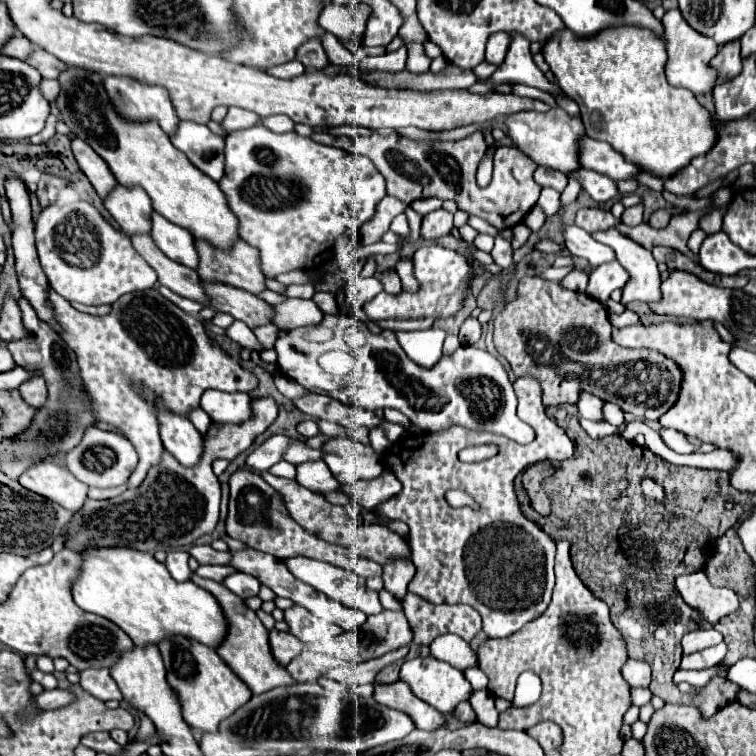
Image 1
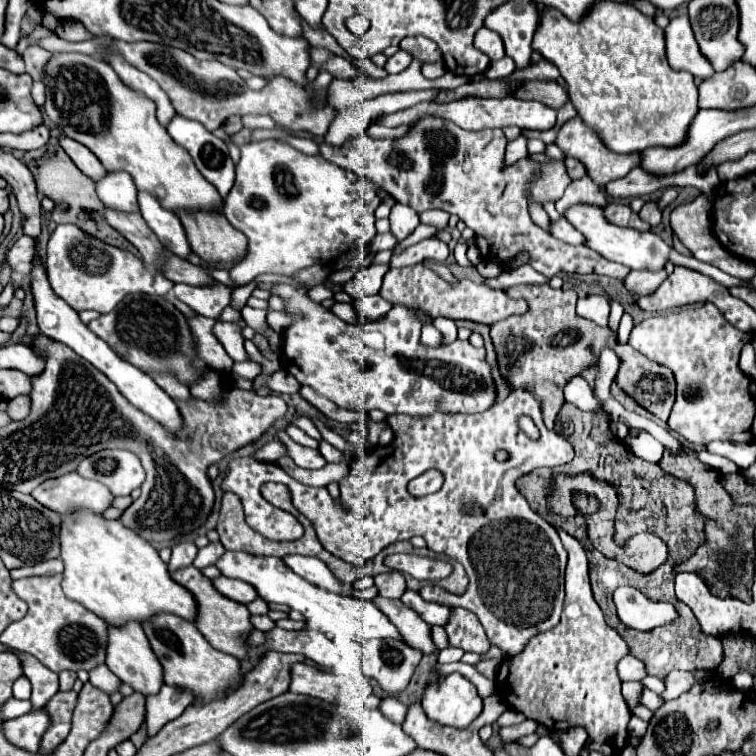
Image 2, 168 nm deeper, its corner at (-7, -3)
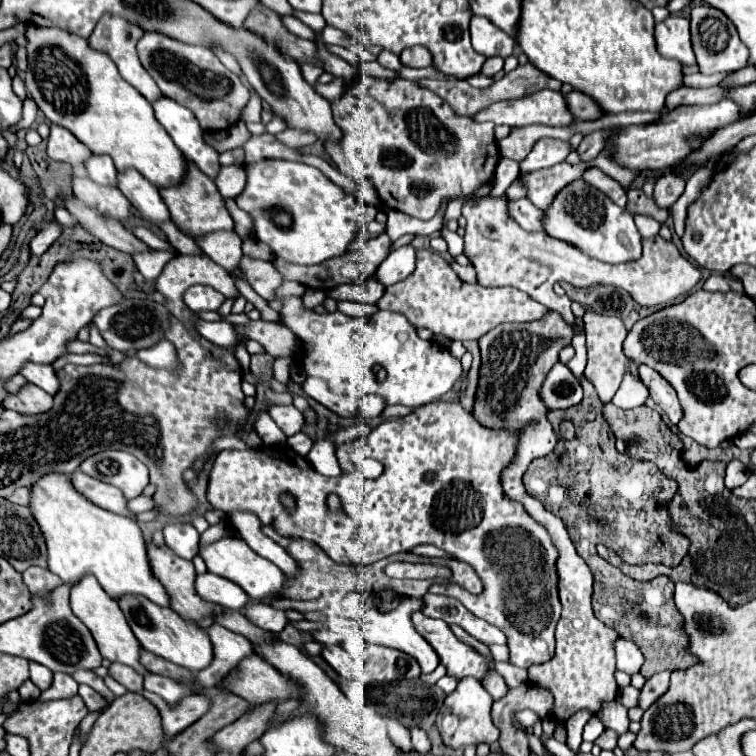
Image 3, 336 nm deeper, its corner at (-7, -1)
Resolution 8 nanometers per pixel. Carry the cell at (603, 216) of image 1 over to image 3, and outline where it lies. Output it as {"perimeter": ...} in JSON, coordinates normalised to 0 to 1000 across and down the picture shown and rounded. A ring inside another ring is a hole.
{"perimeter":[[[832,250],[832,269],[829,269],[829,279],[832,282],[848,282],[848,284],[858,284],[864,290],[869,290],[872,295],[877,295],[885,287],[885,276],[874,276],[869,274],[864,261],[856,261],[848,250]]]}

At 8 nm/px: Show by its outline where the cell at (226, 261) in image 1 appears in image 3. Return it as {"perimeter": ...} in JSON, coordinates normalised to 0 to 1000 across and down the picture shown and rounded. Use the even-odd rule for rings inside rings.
{"perimeter":[[[245,208],[245,213],[247,213],[247,229],[245,229],[242,239],[229,247],[210,247],[213,263],[218,266],[229,295],[253,313],[266,313],[266,311],[274,311],[282,306],[308,303],[308,287],[303,284],[303,279],[298,274],[298,263],[290,258],[282,237],[269,231],[261,224],[261,218],[253,216],[247,208]]]}

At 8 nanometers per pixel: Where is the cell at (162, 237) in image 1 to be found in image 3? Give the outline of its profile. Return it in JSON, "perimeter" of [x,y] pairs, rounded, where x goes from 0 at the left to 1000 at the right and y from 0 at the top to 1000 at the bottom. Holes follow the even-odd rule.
{"perimeter":[[[165,224],[155,231],[155,250],[184,276],[184,282],[200,295],[224,292],[224,276],[216,271],[210,250],[197,242],[181,224]]]}

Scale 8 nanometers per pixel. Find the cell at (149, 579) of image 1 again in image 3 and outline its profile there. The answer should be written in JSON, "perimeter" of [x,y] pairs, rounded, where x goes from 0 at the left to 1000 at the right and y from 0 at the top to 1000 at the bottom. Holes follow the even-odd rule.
{"perimeter":[[[65,626],[49,634],[41,642],[38,673],[62,718],[65,755],[78,761],[86,771],[97,774],[120,758],[147,790],[181,784],[208,800],[224,800],[216,774],[200,761],[192,716],[181,692],[120,665],[97,644],[91,628]]]}

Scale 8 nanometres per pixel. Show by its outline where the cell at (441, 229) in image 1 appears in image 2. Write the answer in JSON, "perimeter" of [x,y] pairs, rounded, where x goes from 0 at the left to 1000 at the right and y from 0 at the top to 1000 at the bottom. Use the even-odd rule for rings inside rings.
{"perimeter":[[[578,311],[565,313],[560,319],[554,319],[552,324],[538,327],[530,337],[520,337],[517,340],[517,353],[538,353],[538,351],[549,351],[557,345],[589,345],[594,337],[594,327],[589,319],[583,319]]]}

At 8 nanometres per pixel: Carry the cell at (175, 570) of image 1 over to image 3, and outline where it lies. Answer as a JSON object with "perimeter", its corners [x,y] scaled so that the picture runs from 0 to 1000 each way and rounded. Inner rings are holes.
{"perimeter":[[[221,692],[216,697],[218,721],[237,737],[255,739],[263,731],[263,705],[253,692]]]}

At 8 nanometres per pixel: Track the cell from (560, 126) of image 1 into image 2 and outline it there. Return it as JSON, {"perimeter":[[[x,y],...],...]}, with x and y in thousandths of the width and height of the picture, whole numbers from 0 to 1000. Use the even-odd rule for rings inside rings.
{"perimeter":[[[758,155],[753,157],[750,163],[745,163],[737,173],[737,181],[734,181],[734,192],[745,200],[747,208],[761,208],[763,213],[769,213],[774,218],[774,226],[776,226],[776,234],[782,234],[790,245],[800,245],[811,237],[819,237],[824,231],[829,231],[837,221],[845,218],[845,202],[832,202],[832,205],[819,205],[819,202],[811,202],[811,200],[803,200],[803,194],[798,194],[798,189],[792,189],[792,181],[787,179],[787,173],[771,168],[769,157],[766,155]]]}

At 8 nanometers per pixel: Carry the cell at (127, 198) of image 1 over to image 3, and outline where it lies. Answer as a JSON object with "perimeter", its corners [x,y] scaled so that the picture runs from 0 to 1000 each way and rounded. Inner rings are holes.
{"perimeter":[[[120,205],[112,216],[110,216],[115,231],[131,242],[131,245],[147,245],[152,247],[152,239],[155,239],[155,224],[152,224],[152,216],[147,213],[147,208],[139,208],[139,205]]]}

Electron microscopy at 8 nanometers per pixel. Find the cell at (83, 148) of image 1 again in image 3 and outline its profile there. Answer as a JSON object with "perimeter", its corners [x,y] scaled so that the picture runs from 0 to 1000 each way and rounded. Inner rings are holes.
{"perimeter":[[[65,165],[65,192],[62,192],[62,205],[73,213],[86,213],[97,221],[110,218],[110,213],[120,205],[120,200],[86,168],[78,165]]]}

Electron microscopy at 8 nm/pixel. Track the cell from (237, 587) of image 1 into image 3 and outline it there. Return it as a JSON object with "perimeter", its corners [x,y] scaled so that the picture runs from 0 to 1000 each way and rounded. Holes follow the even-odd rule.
{"perimeter":[[[282,758],[261,761],[258,782],[269,795],[284,798],[300,806],[321,806],[329,798],[327,784],[321,784],[316,774],[311,774],[308,769],[300,769],[298,763],[282,761]]]}

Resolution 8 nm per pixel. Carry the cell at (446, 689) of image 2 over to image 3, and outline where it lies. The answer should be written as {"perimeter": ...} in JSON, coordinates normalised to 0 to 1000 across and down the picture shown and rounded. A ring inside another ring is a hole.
{"perimeter":[[[618,896],[618,901],[607,901],[604,911],[597,919],[591,919],[578,946],[578,964],[583,970],[586,983],[599,991],[615,991],[618,985],[634,985],[634,983],[649,985],[652,980],[657,980],[660,964],[649,954],[649,933],[652,925],[634,901],[628,901],[626,896]]]}

